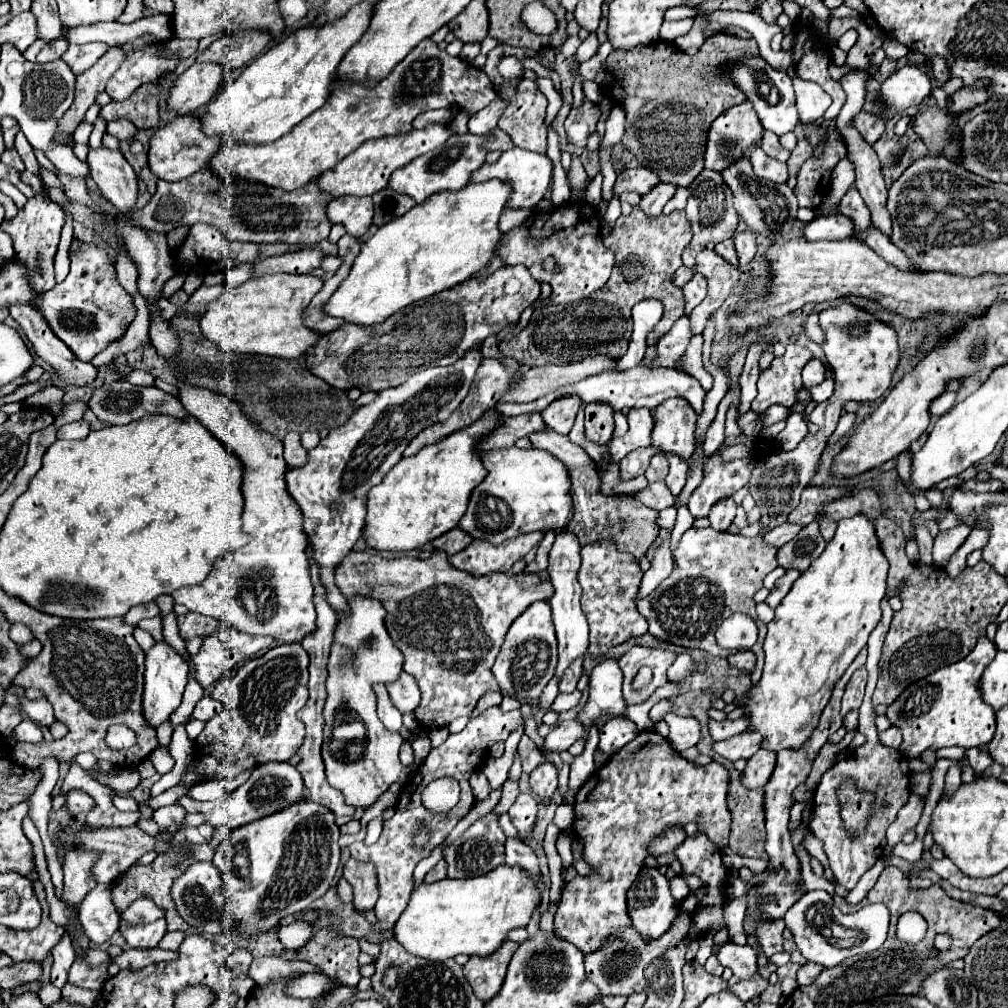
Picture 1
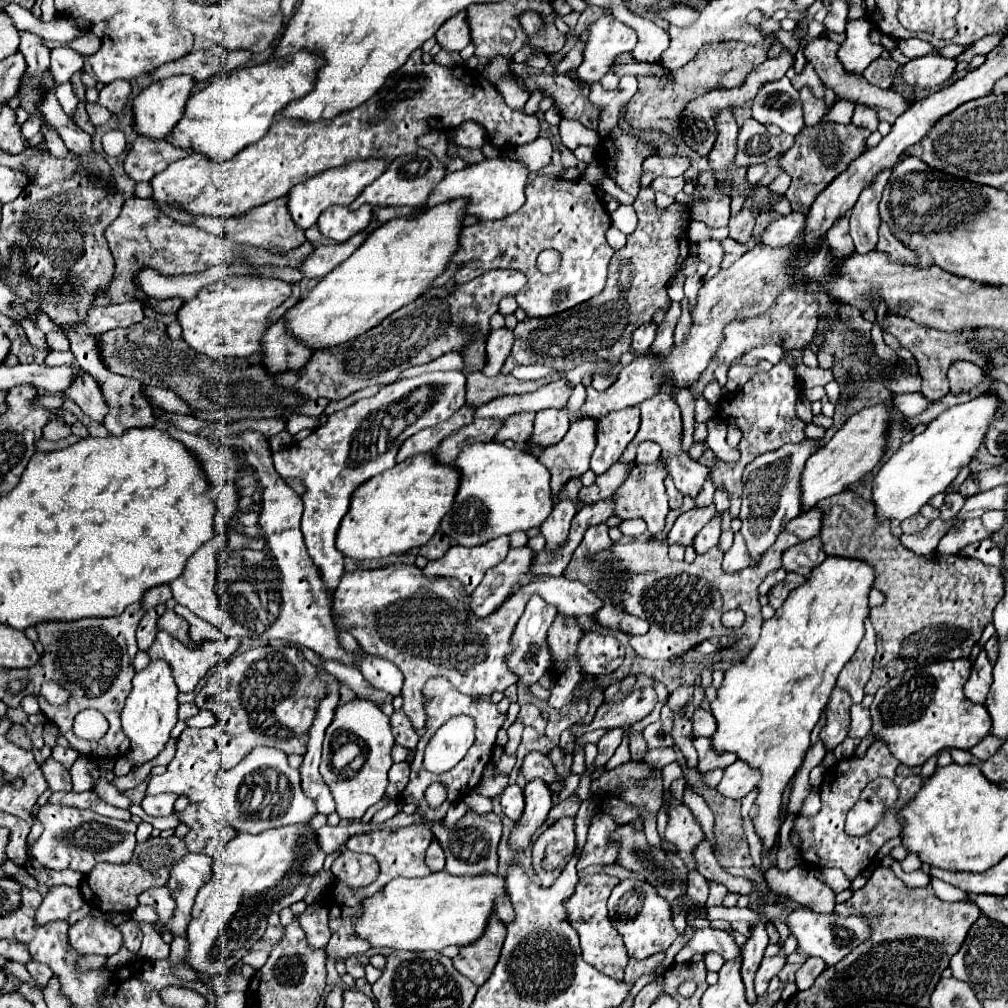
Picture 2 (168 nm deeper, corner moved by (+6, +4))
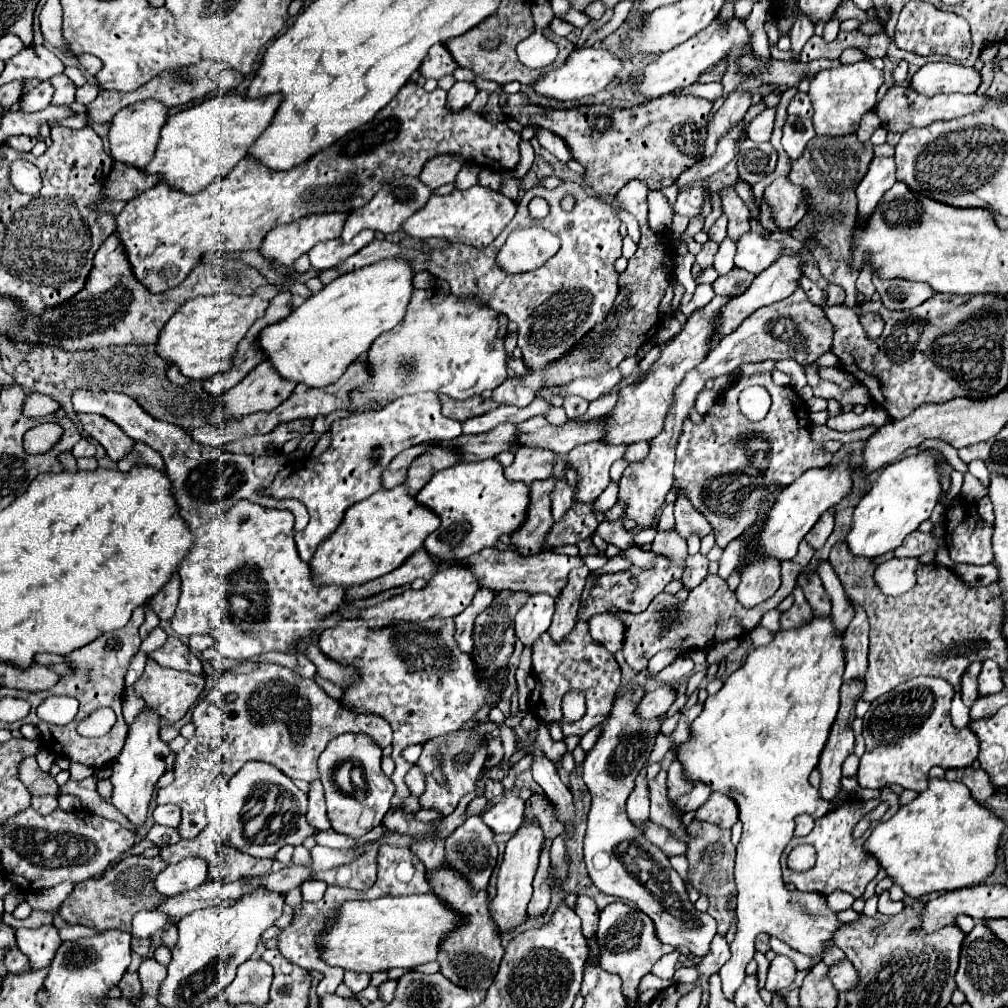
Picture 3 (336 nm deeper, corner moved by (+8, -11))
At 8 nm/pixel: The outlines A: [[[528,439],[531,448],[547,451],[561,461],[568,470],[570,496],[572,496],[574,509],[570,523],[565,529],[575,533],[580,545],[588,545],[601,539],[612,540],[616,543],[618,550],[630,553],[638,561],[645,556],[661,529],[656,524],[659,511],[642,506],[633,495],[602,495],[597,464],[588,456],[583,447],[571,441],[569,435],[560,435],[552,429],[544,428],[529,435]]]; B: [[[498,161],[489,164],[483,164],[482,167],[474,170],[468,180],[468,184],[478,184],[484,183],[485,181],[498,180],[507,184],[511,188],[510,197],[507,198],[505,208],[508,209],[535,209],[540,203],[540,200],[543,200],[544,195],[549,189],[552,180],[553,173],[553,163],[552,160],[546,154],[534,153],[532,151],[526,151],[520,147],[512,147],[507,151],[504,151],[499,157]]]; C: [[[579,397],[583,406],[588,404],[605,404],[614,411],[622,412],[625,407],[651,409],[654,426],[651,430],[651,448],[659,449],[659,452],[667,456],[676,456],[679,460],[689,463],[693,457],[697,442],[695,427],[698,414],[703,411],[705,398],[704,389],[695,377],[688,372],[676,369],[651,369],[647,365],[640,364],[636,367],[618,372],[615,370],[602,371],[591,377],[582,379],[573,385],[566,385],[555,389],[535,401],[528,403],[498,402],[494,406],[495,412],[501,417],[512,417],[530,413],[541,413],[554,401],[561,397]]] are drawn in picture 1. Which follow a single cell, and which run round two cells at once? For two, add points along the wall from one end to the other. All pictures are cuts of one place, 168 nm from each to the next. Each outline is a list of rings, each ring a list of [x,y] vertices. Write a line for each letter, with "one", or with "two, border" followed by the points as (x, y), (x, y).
A: one
B: one
C: two, border (651, 410), (663, 400), (681, 397), (697, 414)

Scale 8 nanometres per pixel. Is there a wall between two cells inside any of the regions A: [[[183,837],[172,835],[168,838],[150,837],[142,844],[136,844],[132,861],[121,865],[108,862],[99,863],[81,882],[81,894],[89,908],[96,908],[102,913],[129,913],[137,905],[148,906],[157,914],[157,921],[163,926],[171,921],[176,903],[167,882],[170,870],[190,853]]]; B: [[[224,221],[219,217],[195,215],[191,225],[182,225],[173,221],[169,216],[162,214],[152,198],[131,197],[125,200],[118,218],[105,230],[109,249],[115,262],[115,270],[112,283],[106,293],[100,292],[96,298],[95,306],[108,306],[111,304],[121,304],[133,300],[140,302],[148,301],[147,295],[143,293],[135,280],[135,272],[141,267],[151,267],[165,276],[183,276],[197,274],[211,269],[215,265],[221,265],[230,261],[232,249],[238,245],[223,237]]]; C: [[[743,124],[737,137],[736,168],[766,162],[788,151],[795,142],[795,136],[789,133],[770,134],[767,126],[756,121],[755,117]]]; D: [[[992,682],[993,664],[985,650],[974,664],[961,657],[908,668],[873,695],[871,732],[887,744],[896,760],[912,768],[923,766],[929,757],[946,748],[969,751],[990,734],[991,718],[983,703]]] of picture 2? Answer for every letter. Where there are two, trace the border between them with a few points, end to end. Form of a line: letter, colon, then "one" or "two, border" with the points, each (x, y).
A: two, border (166, 886), (161, 885), (147, 888), (137, 897), (136, 902), (138, 904)
B: two, border (191, 225), (207, 230), (222, 236)
C: one
D: two, border (973, 664), (969, 676), (963, 684), (962, 692), (969, 700), (982, 704)

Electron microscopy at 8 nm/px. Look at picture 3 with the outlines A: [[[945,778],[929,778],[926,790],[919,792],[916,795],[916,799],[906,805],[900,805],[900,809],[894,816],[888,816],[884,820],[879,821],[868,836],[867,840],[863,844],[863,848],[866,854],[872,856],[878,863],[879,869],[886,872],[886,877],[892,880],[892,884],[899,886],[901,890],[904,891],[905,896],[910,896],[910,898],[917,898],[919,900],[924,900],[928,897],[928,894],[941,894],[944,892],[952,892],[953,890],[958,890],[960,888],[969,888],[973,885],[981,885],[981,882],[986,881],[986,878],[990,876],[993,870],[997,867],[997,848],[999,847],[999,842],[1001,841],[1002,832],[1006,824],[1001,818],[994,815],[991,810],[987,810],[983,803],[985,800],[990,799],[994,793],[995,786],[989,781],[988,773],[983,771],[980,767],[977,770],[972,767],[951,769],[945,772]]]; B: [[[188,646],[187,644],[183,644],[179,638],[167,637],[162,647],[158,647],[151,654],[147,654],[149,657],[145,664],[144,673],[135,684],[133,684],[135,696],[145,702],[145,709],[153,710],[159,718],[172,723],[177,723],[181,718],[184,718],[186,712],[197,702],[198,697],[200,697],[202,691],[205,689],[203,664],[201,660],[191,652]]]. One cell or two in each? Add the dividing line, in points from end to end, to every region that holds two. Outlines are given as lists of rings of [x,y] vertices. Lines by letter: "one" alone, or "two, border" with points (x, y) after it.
A: two, border (944, 779), (961, 781), (967, 787), (970, 795), (982, 805)
B: two, border (149, 657), (151, 656), (166, 667), (203, 675)

